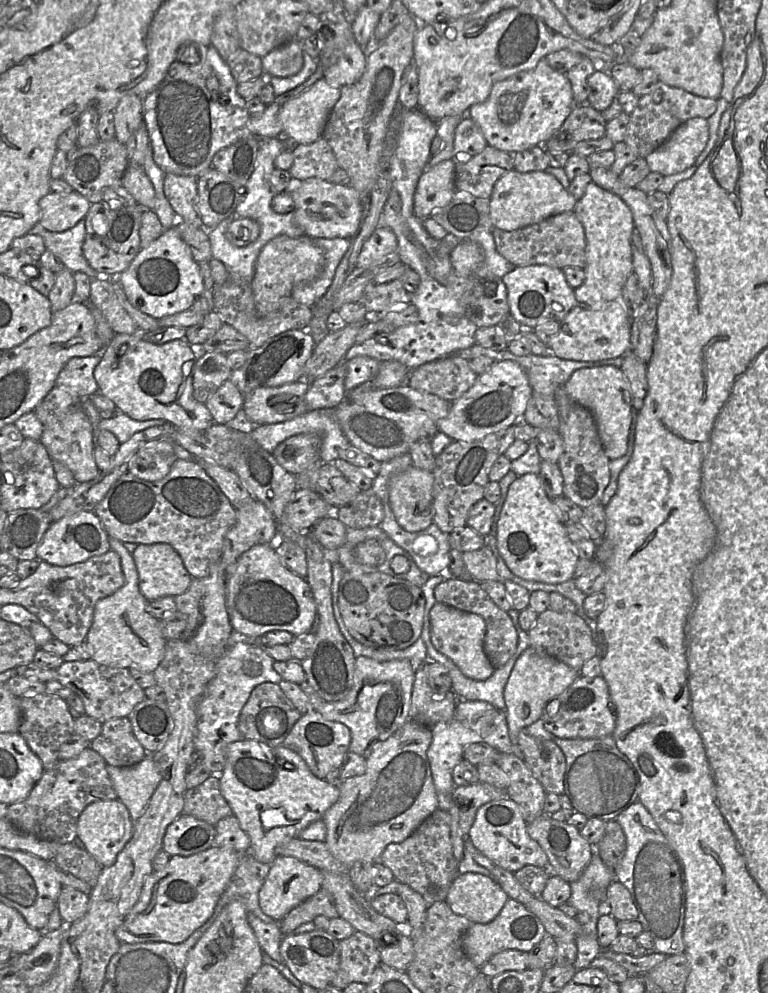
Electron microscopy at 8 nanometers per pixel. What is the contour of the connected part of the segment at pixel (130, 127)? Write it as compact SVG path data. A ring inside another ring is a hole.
M129 94L122 97L115 107L114 127L115 139L126 144L135 131L142 125L142 102L143 97Z

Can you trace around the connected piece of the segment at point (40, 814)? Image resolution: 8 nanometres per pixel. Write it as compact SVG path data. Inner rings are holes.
M90 747L78 756L59 761L32 788L29 796L8 806L7 819L21 832L39 839L73 843L77 838L77 822L83 810L91 803L116 800L117 793L107 772L107 763Z

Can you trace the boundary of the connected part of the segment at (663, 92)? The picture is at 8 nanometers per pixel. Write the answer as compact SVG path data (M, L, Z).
M658 81L652 92L639 97L636 108L630 114L624 141L638 158L645 159L663 144L681 124L694 117L702 117L707 120L716 109L716 99L697 96L682 88L672 87Z

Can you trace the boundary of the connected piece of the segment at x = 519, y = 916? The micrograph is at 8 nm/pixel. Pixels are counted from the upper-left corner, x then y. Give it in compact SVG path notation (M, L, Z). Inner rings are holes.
M508 898L498 915L488 923L472 923L462 938L462 947L467 957L480 968L494 954L503 950L529 952L546 934L546 930L535 914L525 905Z

